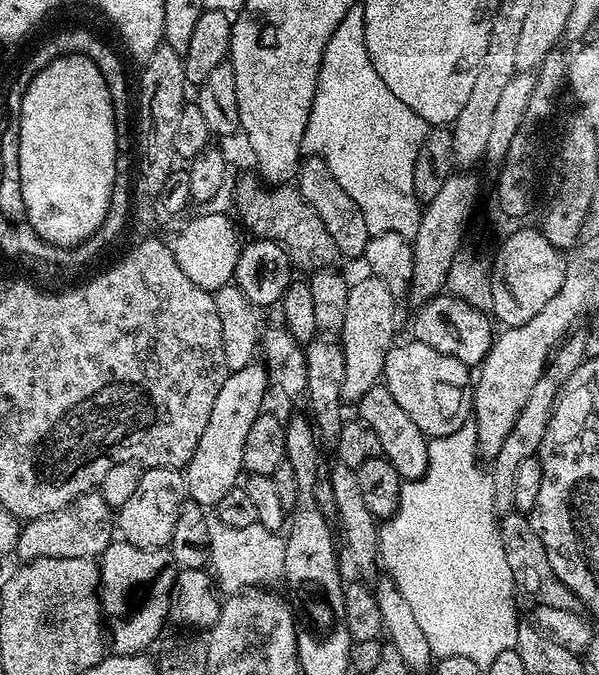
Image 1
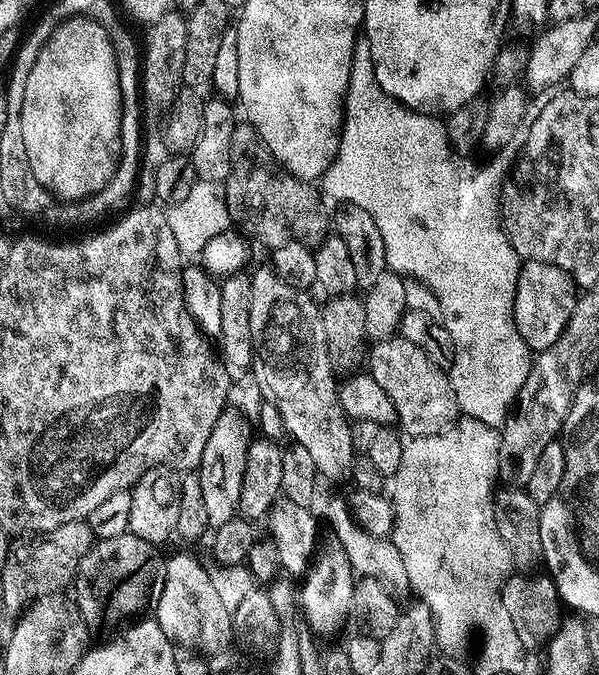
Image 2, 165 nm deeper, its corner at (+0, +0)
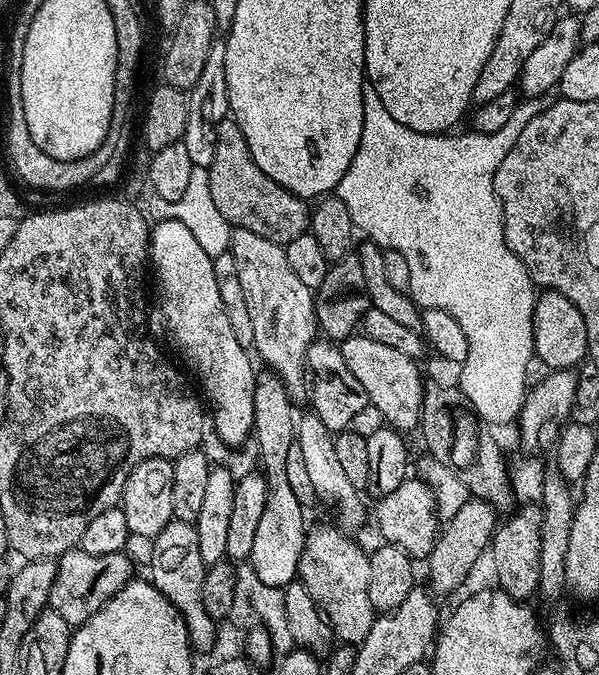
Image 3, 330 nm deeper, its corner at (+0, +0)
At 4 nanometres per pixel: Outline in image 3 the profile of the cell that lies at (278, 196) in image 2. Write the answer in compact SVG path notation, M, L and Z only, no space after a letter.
M229 118L216 126L214 162L207 169L214 206L222 210L222 218L226 218L233 228L250 230L281 246L309 231L309 205L304 205L307 203L290 190L278 186L274 178L270 178L255 164L250 146L236 120Z

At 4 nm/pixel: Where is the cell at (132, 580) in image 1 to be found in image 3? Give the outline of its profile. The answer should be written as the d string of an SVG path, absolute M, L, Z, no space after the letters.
M80 547L71 548L56 560L56 577L48 599L51 611L62 614L69 626L85 624L106 602L110 602L133 579L134 563L125 551L114 554L86 554Z

